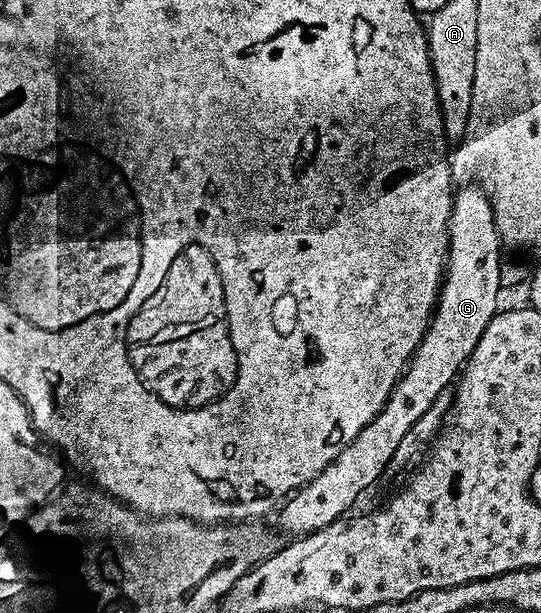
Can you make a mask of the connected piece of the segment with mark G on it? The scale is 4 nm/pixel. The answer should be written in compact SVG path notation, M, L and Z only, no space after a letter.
M464 187L461 191L459 188L452 196L448 261L444 264L440 297L426 333L374 421L370 421L370 425L366 425L366 429L362 429L362 433L358 433L358 437L354 437L354 441L350 441L350 445L346 445L346 449L318 473L318 477L311 479L279 508L280 527L289 531L289 536L312 535L331 523L341 522L345 518L343 515L355 508L358 493L389 470L388 462L411 433L412 426L435 405L436 398L447 387L449 390L453 386L470 353L474 353L478 337L486 333L486 325L490 325L501 306L500 251L500 230L489 192L479 191L476 187Z

